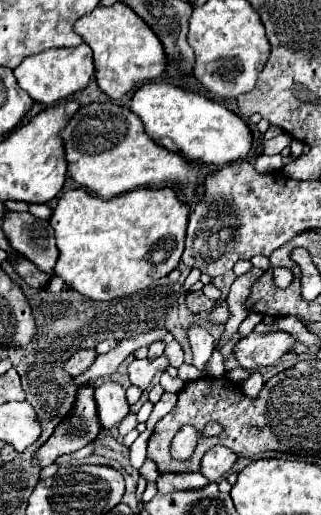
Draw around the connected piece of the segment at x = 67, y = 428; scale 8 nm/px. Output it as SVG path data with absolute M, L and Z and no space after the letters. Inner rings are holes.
M93 385L81 387L77 393L77 407L73 409L73 415L69 415L65 421L59 423L59 427L53 431L53 435L47 439L47 443L37 451L35 463L41 467L47 467L55 463L59 455L73 453L85 445L89 445L101 425L97 419L97 405L93 399Z

